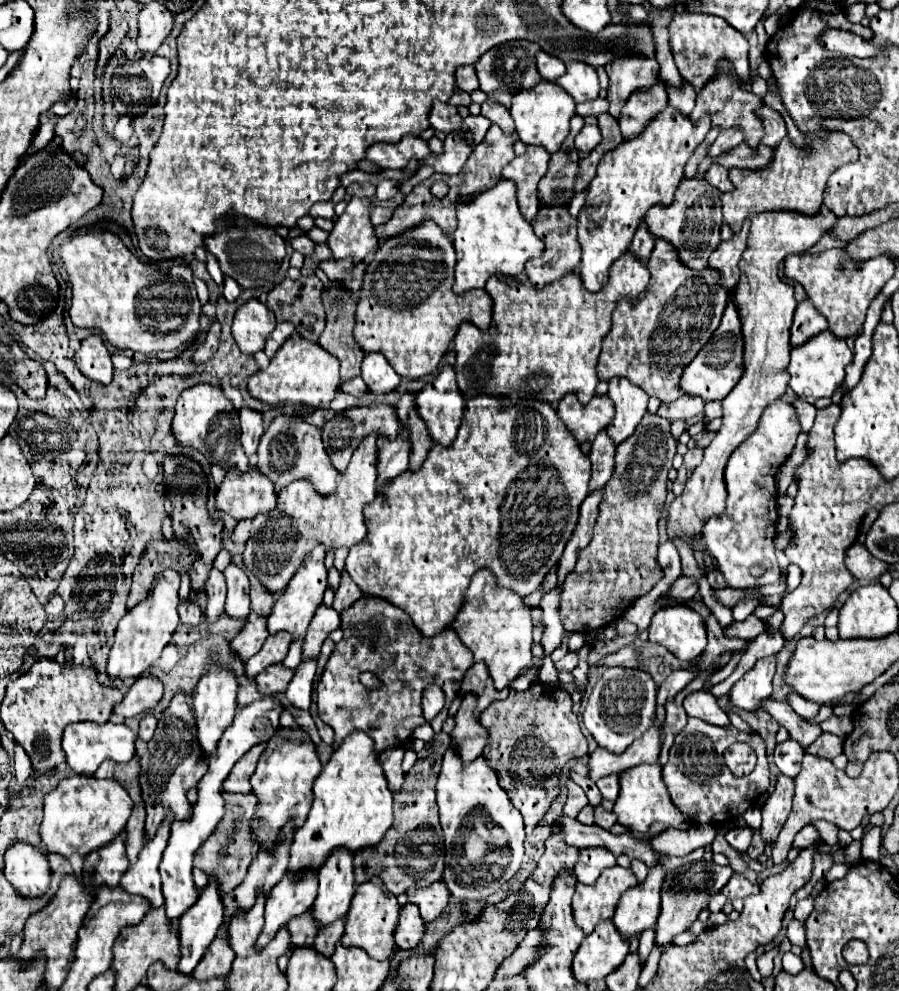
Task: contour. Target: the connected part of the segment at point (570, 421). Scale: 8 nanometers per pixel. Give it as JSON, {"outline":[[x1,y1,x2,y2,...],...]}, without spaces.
{"outline":[[565,396,557,406,557,414,567,430,575,436,575,440,583,444,593,442,595,436,609,426,615,408,611,406,611,400,607,400,607,396,595,396,587,406,581,406,575,396]]}

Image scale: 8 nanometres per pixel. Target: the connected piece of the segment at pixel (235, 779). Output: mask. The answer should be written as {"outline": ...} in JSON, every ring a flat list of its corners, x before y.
{"outline":[[265,744,251,748,251,752,247,752,247,756,243,756,243,760,239,760,239,764,235,764,235,768,231,768,231,776,227,776,221,790,229,792,229,794,249,794,251,792,249,778,255,772,257,760,263,754,263,750,265,750]]}

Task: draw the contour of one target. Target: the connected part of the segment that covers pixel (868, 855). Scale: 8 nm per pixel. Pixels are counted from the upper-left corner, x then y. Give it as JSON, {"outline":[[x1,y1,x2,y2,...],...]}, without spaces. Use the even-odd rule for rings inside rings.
{"outline":[[871,828,861,840,861,856,865,860,879,862,879,846,881,846,881,828]]}

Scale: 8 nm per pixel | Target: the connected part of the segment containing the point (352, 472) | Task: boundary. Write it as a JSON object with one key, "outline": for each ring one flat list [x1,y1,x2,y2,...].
{"outline":[[369,434,359,444,347,470,339,478,337,490,331,496,321,498,319,494,315,494,309,482,297,480,277,496,277,506,273,512,253,518,251,536,243,552,243,566,263,584,267,592,277,594,283,588,287,588,299,564,315,546,323,544,327,546,325,550,331,550,331,548,337,550,341,546,351,548,365,538,367,528,363,520,363,508,377,496,375,494,375,478,377,478,375,442,377,442,377,436]]}

